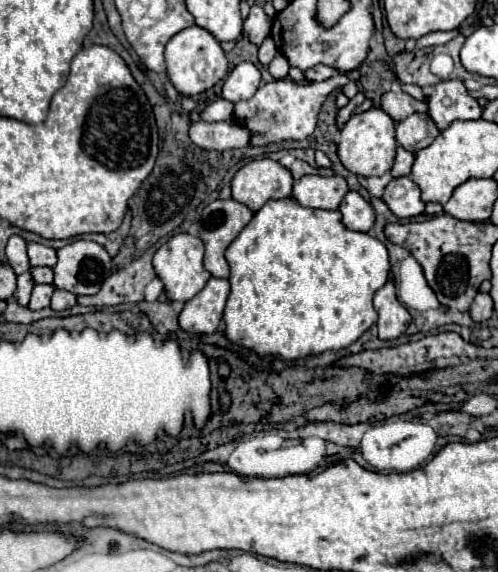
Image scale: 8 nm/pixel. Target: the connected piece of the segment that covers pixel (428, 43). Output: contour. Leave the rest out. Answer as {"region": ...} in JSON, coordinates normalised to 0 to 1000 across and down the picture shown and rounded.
{"region":[[[922,51],[902,56],[869,56],[849,63],[835,72],[833,82],[825,89],[835,89],[853,82],[867,82],[878,79],[896,77],[906,68],[916,65],[922,58]]]}

